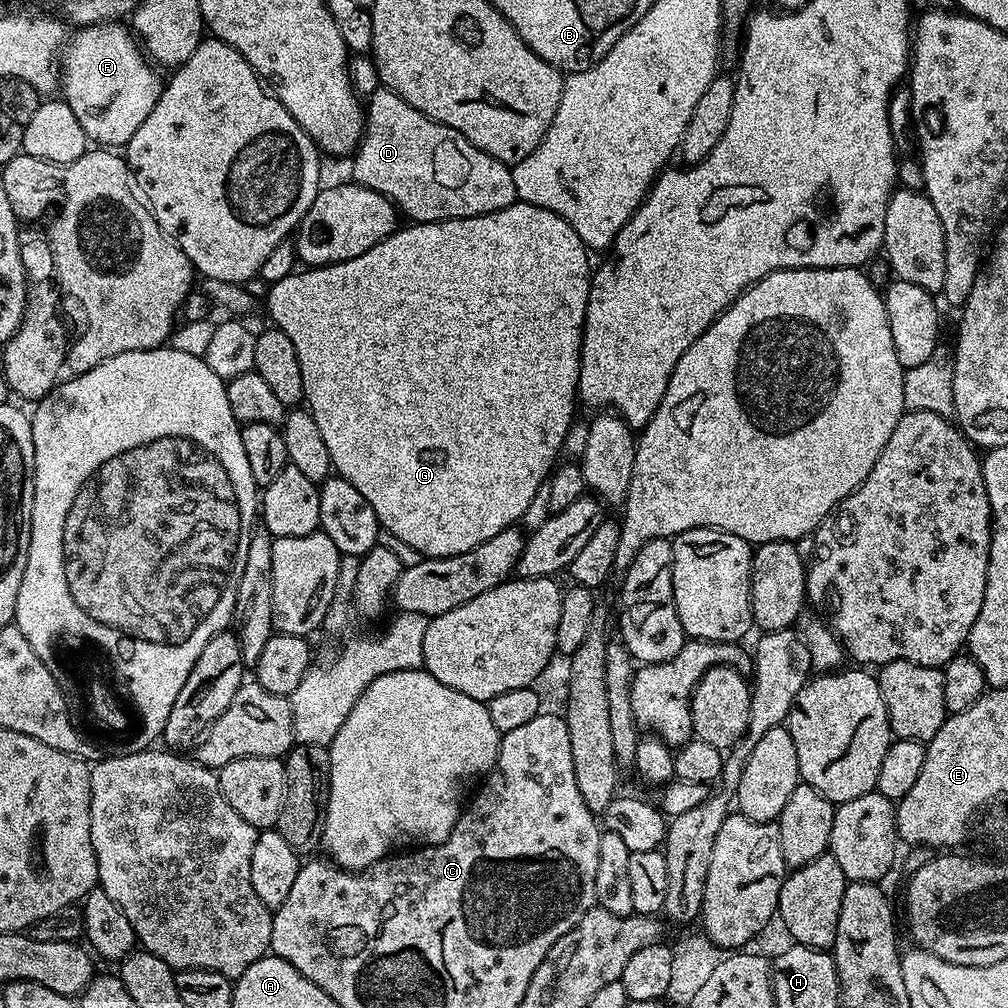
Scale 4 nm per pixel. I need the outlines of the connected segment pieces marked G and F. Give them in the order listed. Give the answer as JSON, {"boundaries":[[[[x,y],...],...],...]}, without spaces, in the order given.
{"boundaries":[[[[514,203],[506,206],[497,212],[482,214],[481,216],[471,216],[470,218],[454,218],[453,220],[435,220],[429,224],[418,224],[415,222],[397,227],[392,235],[388,236],[378,246],[366,250],[366,254],[358,254],[358,258],[343,260],[337,264],[321,264],[319,266],[308,266],[303,270],[295,270],[288,277],[281,281],[274,281],[267,289],[268,292],[268,316],[275,327],[281,328],[294,342],[294,350],[298,350],[298,366],[302,366],[302,386],[304,387],[304,400],[309,412],[312,413],[314,422],[318,422],[318,431],[322,433],[322,439],[326,441],[326,450],[330,450],[332,467],[335,475],[342,477],[374,510],[378,518],[381,529],[394,534],[401,542],[406,542],[414,550],[420,551],[424,558],[430,556],[453,556],[454,554],[466,554],[474,550],[474,546],[482,546],[490,538],[499,536],[508,528],[513,527],[517,522],[523,521],[527,507],[534,499],[534,494],[542,484],[549,479],[558,461],[561,459],[561,448],[567,431],[577,415],[578,409],[578,389],[580,387],[580,347],[584,337],[584,319],[586,318],[586,306],[588,305],[588,295],[592,285],[593,269],[588,268],[589,249],[583,244],[582,238],[575,232],[570,223],[563,220],[556,213],[548,209],[539,208],[536,205]]],[[[103,22],[89,24],[67,37],[58,60],[58,80],[64,84],[63,100],[68,103],[70,110],[74,110],[82,130],[86,130],[89,141],[96,146],[107,146],[116,150],[127,145],[129,138],[146,122],[146,114],[154,110],[160,97],[162,76],[144,55],[135,35],[123,23]]]]}

